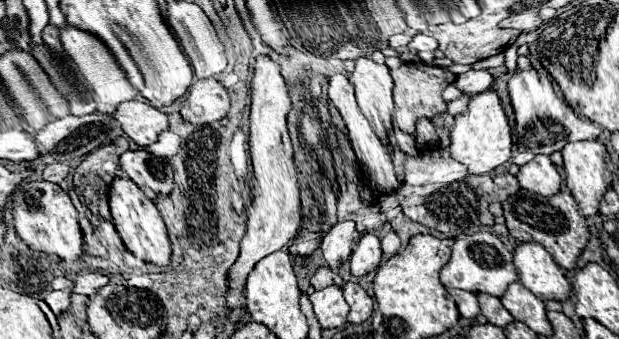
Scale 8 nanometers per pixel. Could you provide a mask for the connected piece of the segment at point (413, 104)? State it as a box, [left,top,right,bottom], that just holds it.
[394,64,454,134]

